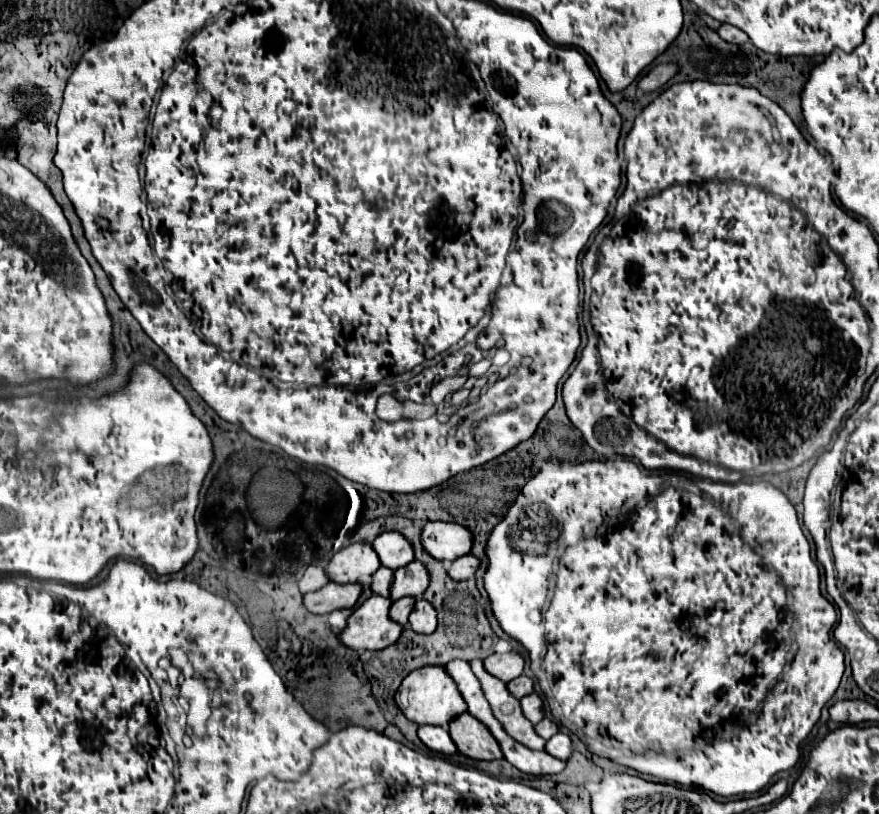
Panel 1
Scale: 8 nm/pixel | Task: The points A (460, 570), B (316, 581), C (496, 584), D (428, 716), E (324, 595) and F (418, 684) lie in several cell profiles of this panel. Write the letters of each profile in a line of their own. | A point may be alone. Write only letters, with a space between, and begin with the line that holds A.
A
B
C
D F
E

